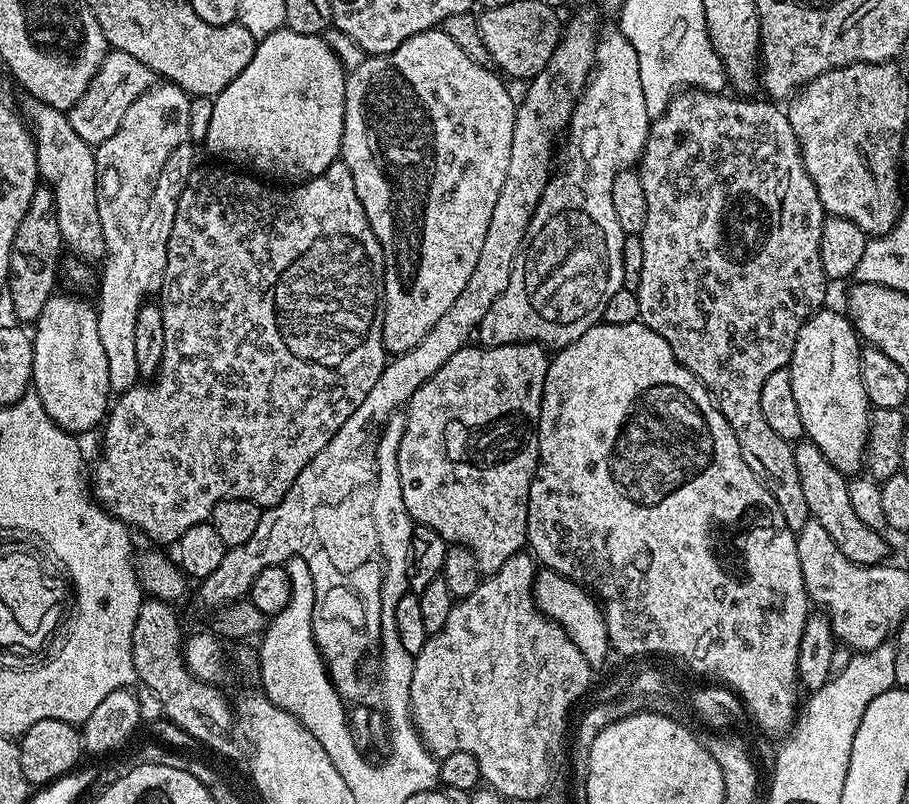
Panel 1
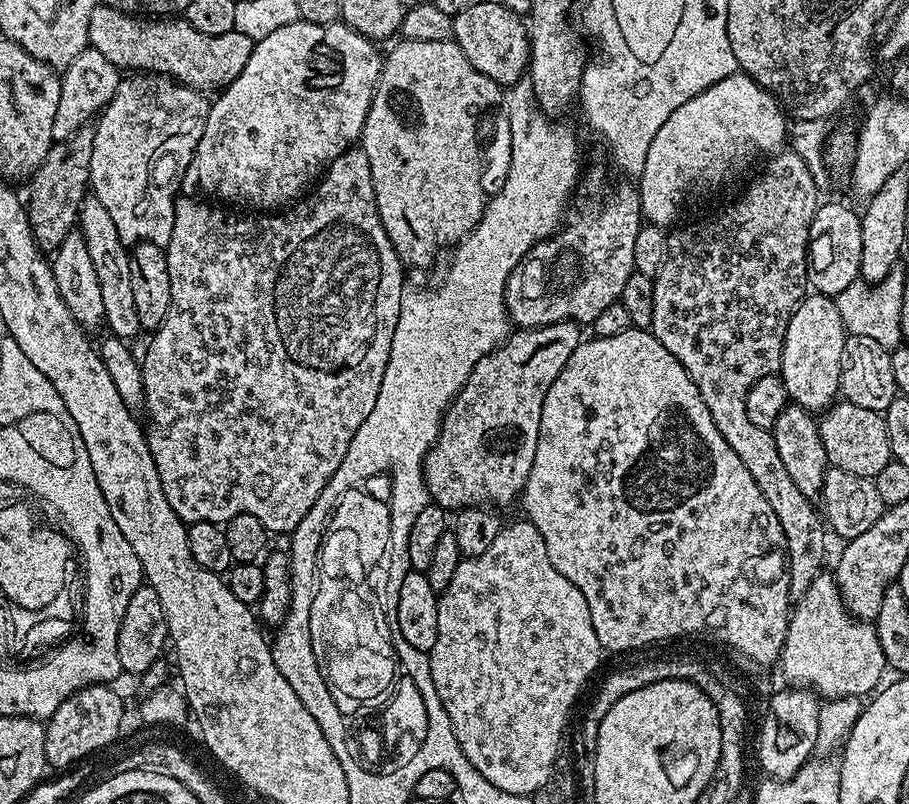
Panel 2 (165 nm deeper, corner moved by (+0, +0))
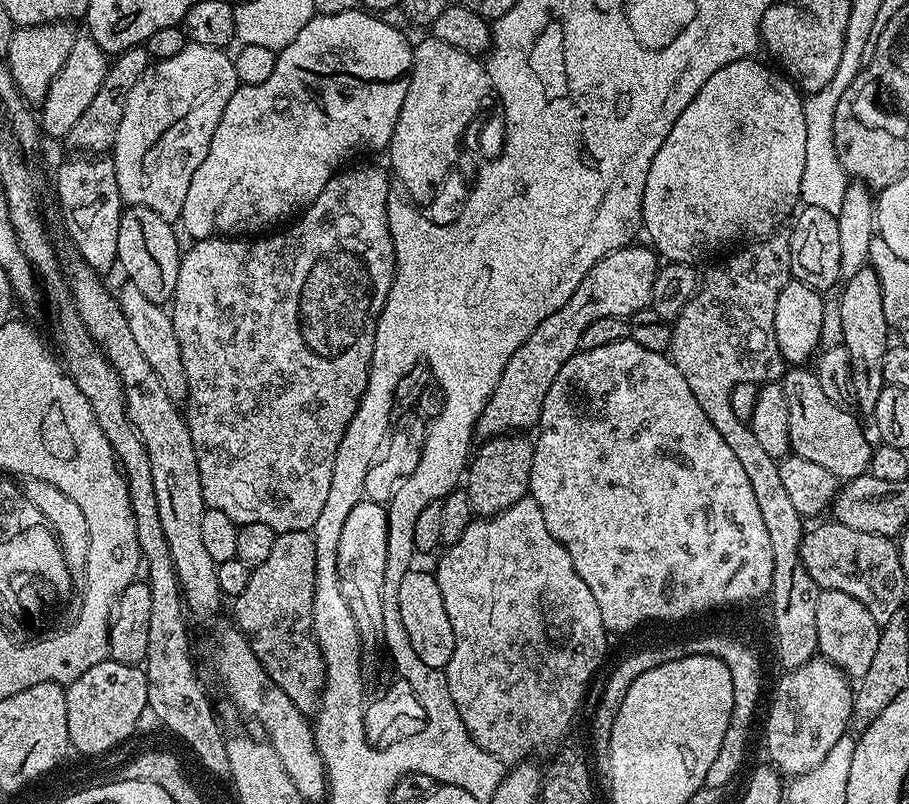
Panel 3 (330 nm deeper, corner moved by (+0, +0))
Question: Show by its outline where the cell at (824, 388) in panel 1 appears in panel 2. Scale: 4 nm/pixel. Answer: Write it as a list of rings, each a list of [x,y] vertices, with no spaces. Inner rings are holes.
[[[809,294],[797,306],[784,335],[784,349],[778,375],[784,379],[789,401],[801,404],[813,414],[832,407],[840,396],[842,374],[842,346],[846,331],[838,314],[835,299],[830,296]]]

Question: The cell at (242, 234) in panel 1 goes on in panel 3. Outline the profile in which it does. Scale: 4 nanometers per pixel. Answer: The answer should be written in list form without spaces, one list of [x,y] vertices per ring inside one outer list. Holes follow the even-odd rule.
[[[372,164],[351,167],[345,167],[332,176],[330,182],[326,182],[322,194],[318,194],[310,207],[299,213],[295,221],[297,224],[293,228],[276,232],[273,236],[261,235],[259,238],[212,236],[208,240],[195,241],[191,245],[193,248],[189,252],[187,249],[180,257],[178,286],[170,301],[170,315],[174,334],[180,343],[182,366],[186,370],[186,419],[198,458],[202,498],[207,507],[222,510],[222,514],[230,514],[237,526],[263,522],[277,534],[312,529],[314,522],[318,522],[318,514],[322,514],[322,506],[326,506],[327,496],[330,495],[330,478],[334,478],[334,458],[338,454],[338,446],[342,446],[342,434],[346,434],[348,423],[354,418],[364,391],[368,388],[376,323],[388,301],[392,280],[396,277],[396,255],[388,225],[390,176],[383,167],[375,168]]]

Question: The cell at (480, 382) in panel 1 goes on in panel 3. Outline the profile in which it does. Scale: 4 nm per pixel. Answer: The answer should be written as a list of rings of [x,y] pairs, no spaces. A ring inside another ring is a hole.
[[[636,247],[619,248],[606,254],[606,258],[602,258],[595,264],[586,274],[586,278],[582,278],[582,282],[577,286],[572,297],[558,310],[554,310],[554,314],[550,314],[550,318],[546,318],[546,322],[542,322],[538,330],[534,330],[534,334],[530,334],[530,338],[526,338],[526,342],[514,352],[510,362],[506,364],[506,370],[502,372],[502,378],[498,380],[498,386],[494,388],[494,394],[490,394],[486,402],[480,421],[476,423],[476,432],[479,435],[491,438],[528,430],[524,428],[535,429],[540,422],[540,411],[542,402],[546,398],[546,390],[550,390],[550,382],[558,378],[558,370],[562,370],[566,361],[574,353],[581,351],[580,343],[586,326],[590,326],[590,322],[598,322],[598,318],[610,318],[611,316],[631,318],[636,312],[651,305],[654,280],[658,271],[658,263],[656,264],[658,256],[651,247]]]

